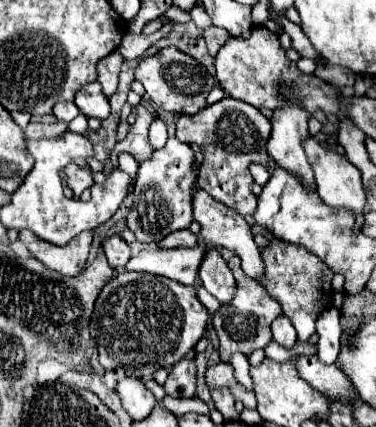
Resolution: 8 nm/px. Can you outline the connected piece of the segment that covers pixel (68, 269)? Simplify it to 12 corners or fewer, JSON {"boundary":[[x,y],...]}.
{"boundary":[[20,231],[30,255],[48,269],[74,277],[88,259],[92,231],[64,247]]}

